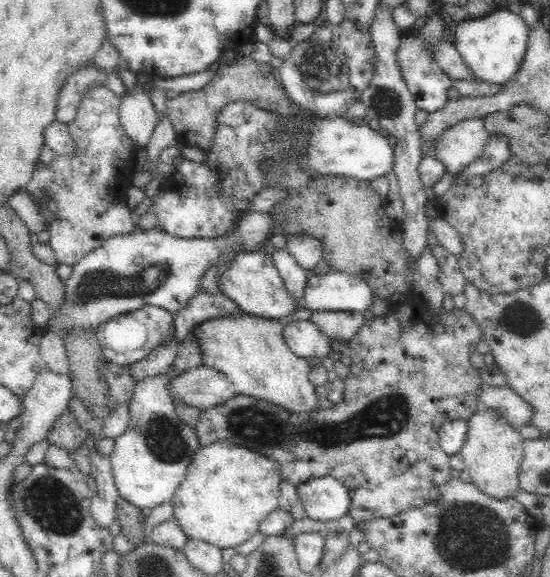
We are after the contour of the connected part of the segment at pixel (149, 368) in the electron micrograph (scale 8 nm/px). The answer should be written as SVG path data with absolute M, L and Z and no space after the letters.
M172 336L170 342L160 348L153 349L147 358L140 360L135 365L131 365L130 374L137 381L140 381L148 376L154 377L166 373L176 360L178 346L178 341Z

